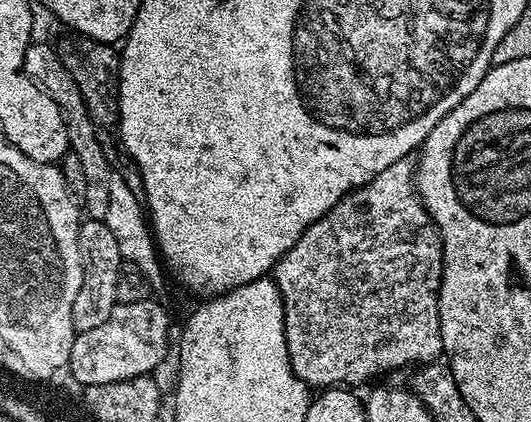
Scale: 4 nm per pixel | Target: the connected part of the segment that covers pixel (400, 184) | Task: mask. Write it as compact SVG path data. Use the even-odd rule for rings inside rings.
M408 158L393 162L393 166L385 166L385 170L381 170L381 174L377 174L365 186L356 188L355 191L345 196L341 202L337 202L337 206L330 208L323 217L317 222L313 222L301 234L301 238L296 242L284 256L279 259L273 269L273 279L279 288L279 293L283 299L283 313L285 314L285 342L289 350L289 362L293 366L293 370L297 374L297 378L301 378L308 386L315 390L326 390L332 386L355 386L351 384L363 384L370 376L375 376L378 372L387 372L390 368L399 368L402 364L407 364L410 360L419 360L415 362L435 362L440 359L443 352L443 339L439 333L439 283L443 277L443 240L439 237L439 232L435 225L431 222L431 215L425 210L423 203L419 201L419 193L415 190L415 165L414 159Z

